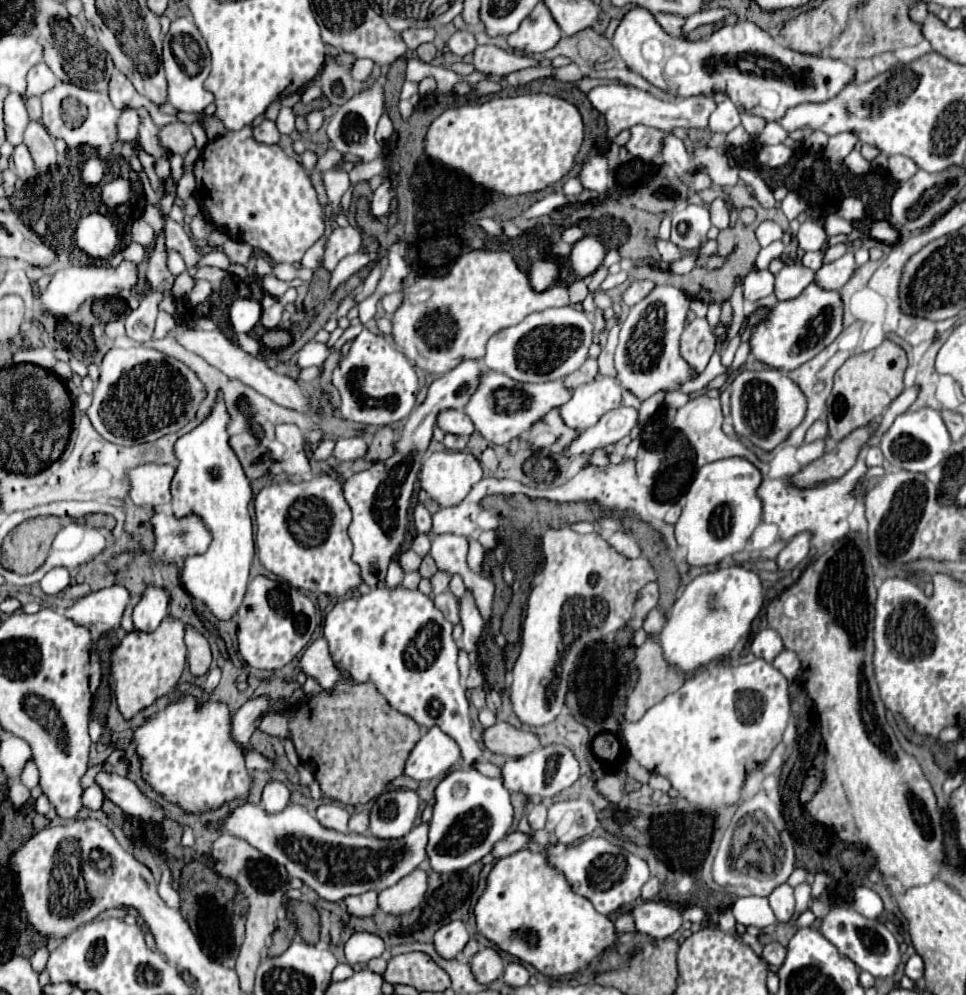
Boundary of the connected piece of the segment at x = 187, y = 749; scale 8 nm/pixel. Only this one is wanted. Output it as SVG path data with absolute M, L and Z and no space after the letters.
M195 697L171 703L135 731L135 741L143 759L145 781L155 791L179 803L185 811L207 811L235 797L245 797L251 777L245 769L241 749L231 739L229 709L213 701L205 703L201 711L195 705Z

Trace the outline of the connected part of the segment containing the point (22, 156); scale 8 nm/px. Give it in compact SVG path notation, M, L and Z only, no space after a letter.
M21 143L21 145L15 145L13 149L13 163L15 163L15 171L19 175L19 179L23 179L25 183L29 183L37 171L35 171L35 165L33 165L33 159L27 151L27 147Z

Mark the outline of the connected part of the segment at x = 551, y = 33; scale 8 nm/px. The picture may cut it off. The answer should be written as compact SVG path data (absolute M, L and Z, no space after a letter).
M537 3L535 9L527 15L527 19L521 23L521 27L515 33L507 35L509 47L515 51L519 49L525 55L545 53L555 47L559 39L561 31L545 3Z

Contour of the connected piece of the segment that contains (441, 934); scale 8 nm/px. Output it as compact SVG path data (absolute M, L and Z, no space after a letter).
M451 921L449 925L443 925L435 933L433 945L443 959L455 959L467 945L467 941L469 941L469 933L465 929L465 923Z

